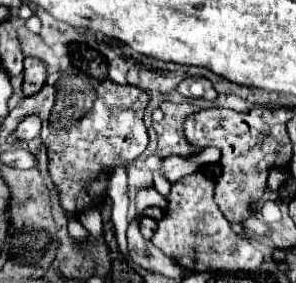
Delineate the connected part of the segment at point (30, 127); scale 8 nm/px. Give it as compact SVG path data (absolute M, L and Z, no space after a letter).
M30 115L30 117L26 117L24 121L20 121L16 133L18 133L20 139L34 139L34 137L40 133L40 129L42 129L40 117L38 117L38 115Z

